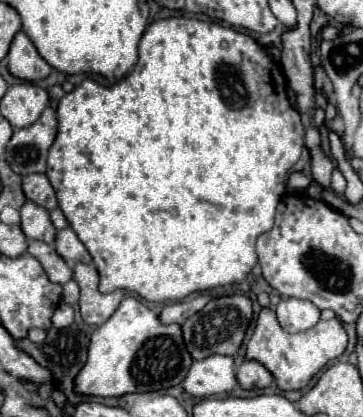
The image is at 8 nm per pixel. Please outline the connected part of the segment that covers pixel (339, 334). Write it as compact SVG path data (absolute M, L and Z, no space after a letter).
M263 308L259 314L259 320L257 320L257 328L247 344L247 358L261 362L275 376L281 390L299 390L329 360L341 356L345 352L345 348L347 348L347 332L337 318L327 320L327 322L321 320L307 332L289 334L279 326L275 312L271 308Z

